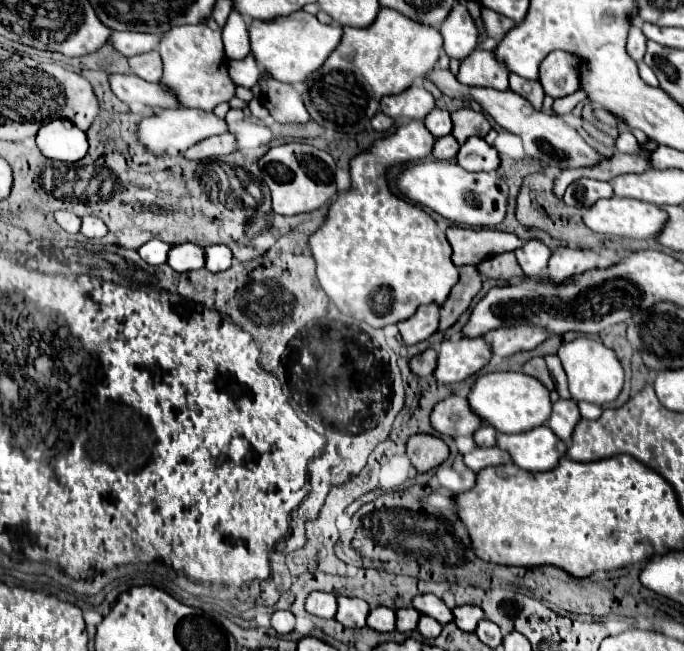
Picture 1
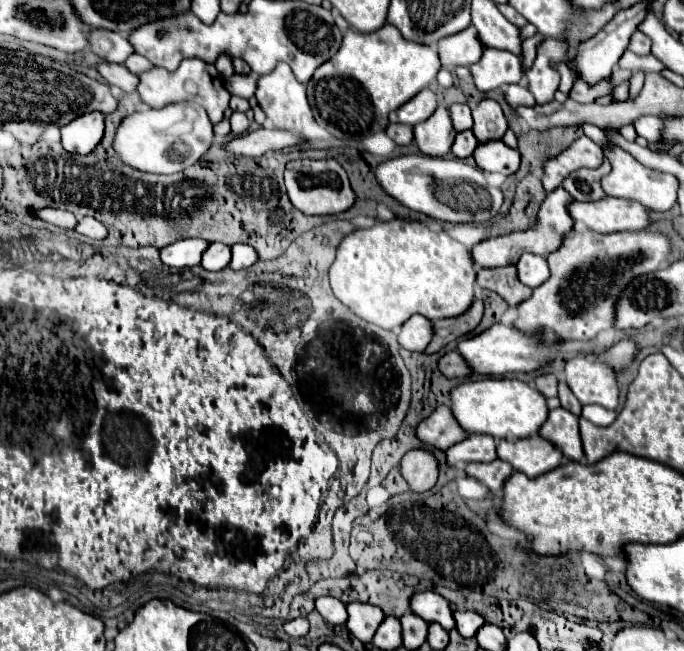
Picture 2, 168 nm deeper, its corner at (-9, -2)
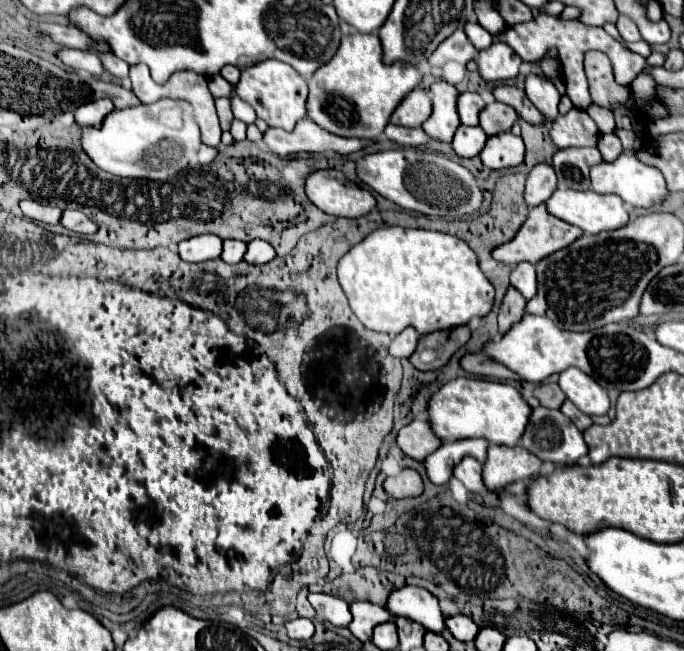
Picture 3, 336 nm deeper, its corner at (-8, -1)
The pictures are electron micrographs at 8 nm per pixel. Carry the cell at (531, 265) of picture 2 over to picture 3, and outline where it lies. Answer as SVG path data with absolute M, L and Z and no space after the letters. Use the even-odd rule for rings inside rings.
M521 262L513 268L511 272L511 286L521 292L525 300L531 300L537 292L537 282L535 282L535 266L529 262Z

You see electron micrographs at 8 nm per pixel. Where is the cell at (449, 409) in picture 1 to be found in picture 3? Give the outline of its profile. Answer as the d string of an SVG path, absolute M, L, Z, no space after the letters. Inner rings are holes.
M427 418L413 420L403 426L397 434L397 446L401 452L413 460L425 460L431 452L435 452L441 444L435 434L431 434L431 426L427 426Z

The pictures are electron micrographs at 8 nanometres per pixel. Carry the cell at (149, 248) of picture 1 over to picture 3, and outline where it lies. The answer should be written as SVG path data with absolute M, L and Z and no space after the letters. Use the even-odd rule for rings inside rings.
M203 234L179 244L179 256L185 262L205 262L211 258L219 258L223 252L223 240L215 234Z

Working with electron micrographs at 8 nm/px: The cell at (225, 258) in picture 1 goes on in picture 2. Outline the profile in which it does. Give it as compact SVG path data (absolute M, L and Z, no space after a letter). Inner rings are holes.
M232 245L232 259L228 263L228 267L232 267L234 271L246 269L250 265L254 265L258 261L256 251L252 251L252 247L248 245Z

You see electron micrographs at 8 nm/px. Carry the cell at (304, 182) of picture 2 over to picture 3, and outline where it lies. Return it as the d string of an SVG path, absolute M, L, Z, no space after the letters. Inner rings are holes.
M319 170L307 178L307 196L325 214L359 218L375 208L375 198L369 190L353 184L339 170Z

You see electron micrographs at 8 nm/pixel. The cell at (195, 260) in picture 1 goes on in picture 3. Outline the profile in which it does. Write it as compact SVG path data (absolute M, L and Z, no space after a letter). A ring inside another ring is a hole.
M225 240L221 258L229 264L237 264L237 262L243 260L245 252L247 252L247 242L243 242L243 240Z

